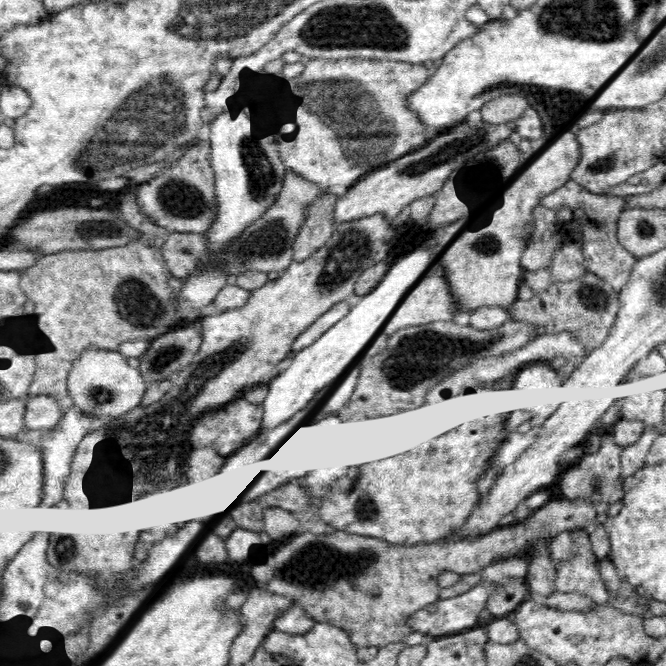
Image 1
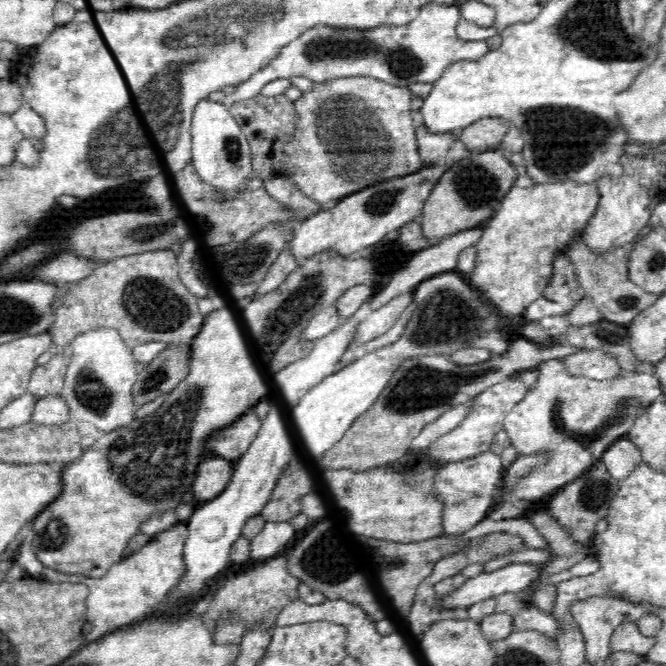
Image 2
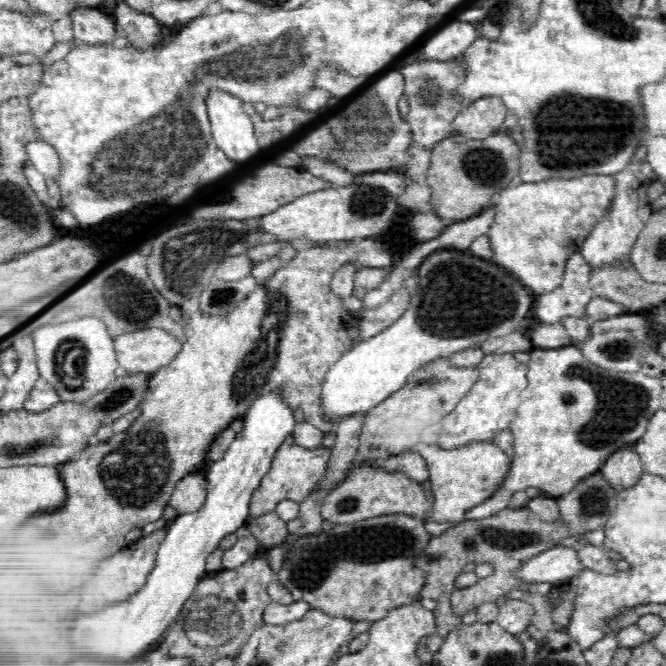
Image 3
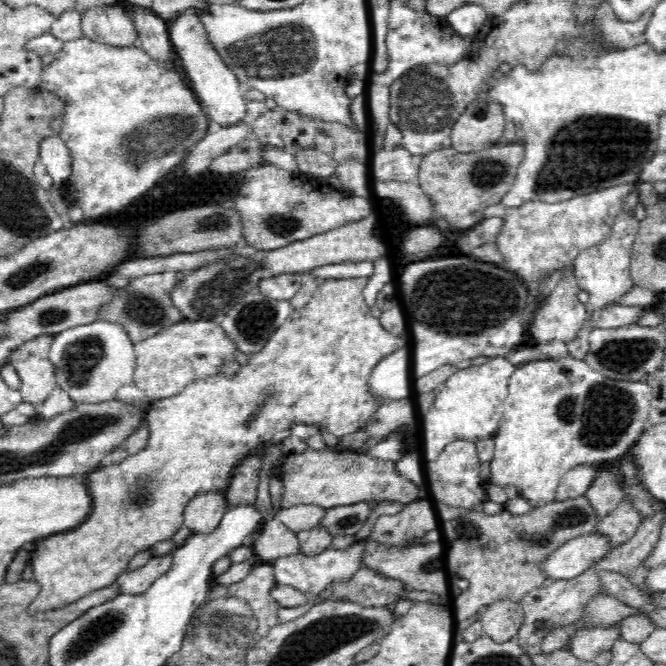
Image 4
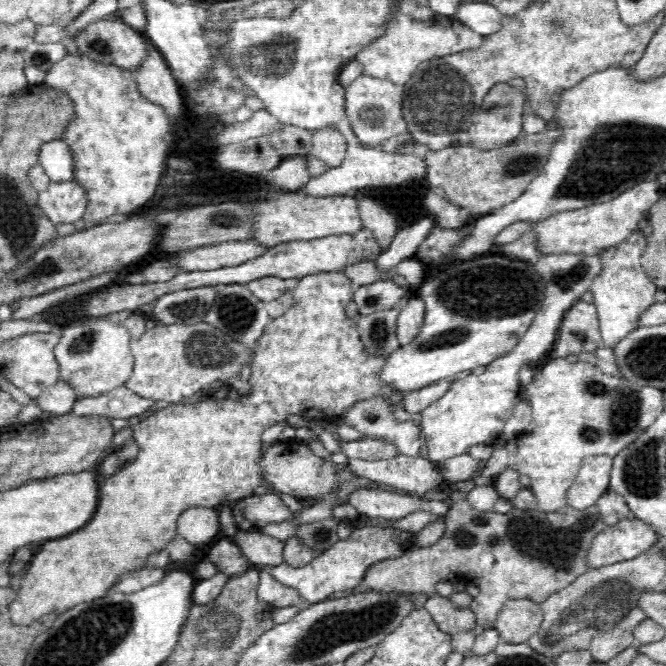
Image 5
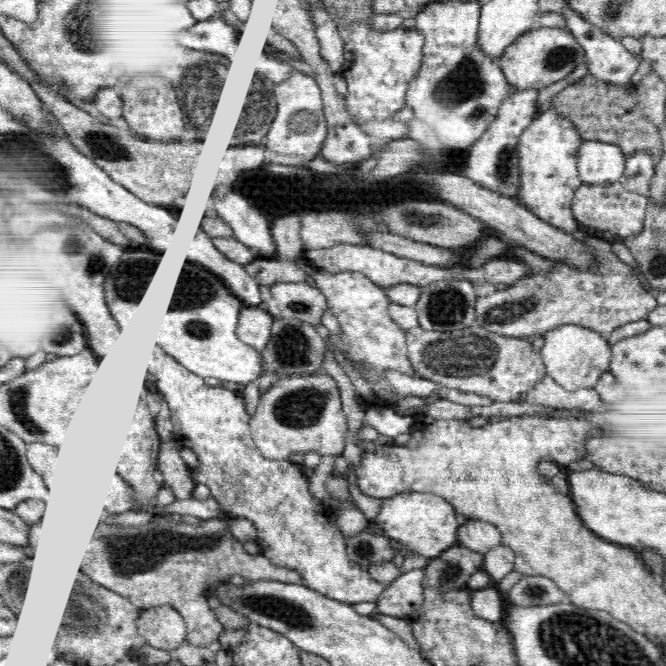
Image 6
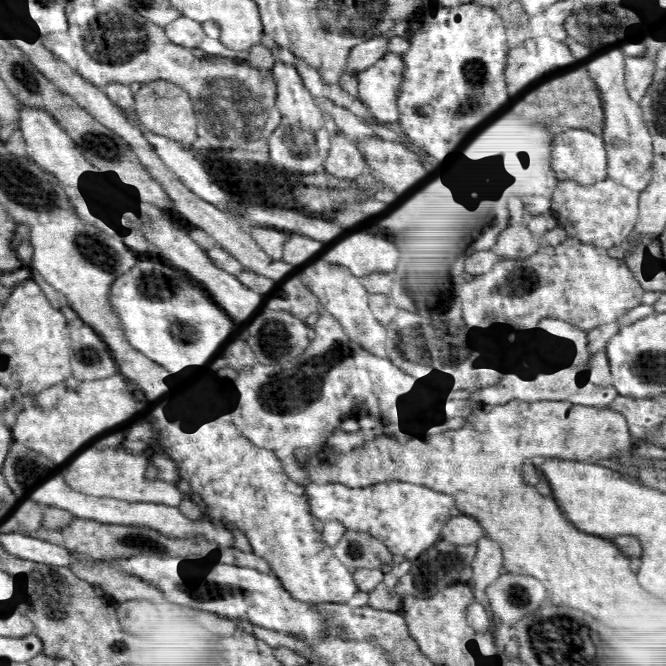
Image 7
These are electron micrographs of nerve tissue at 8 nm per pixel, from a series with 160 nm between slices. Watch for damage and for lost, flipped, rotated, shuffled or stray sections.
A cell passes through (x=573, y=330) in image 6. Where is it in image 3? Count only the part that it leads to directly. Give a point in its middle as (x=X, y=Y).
(x=79, y=359)

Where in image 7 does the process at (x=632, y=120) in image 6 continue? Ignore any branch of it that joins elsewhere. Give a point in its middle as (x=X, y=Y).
(x=569, y=99)

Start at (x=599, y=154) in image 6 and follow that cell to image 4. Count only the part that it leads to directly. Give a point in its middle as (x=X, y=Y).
(x=56, y=156)

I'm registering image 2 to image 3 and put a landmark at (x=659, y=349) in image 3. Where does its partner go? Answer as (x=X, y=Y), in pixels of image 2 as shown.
(x=656, y=355)

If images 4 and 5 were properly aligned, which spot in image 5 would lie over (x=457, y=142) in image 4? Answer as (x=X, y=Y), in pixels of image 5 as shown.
(x=471, y=141)

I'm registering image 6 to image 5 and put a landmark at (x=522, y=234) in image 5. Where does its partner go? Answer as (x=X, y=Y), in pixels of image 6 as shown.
(x=133, y=231)

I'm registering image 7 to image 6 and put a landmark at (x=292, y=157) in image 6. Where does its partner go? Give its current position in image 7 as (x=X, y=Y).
(x=291, y=165)

